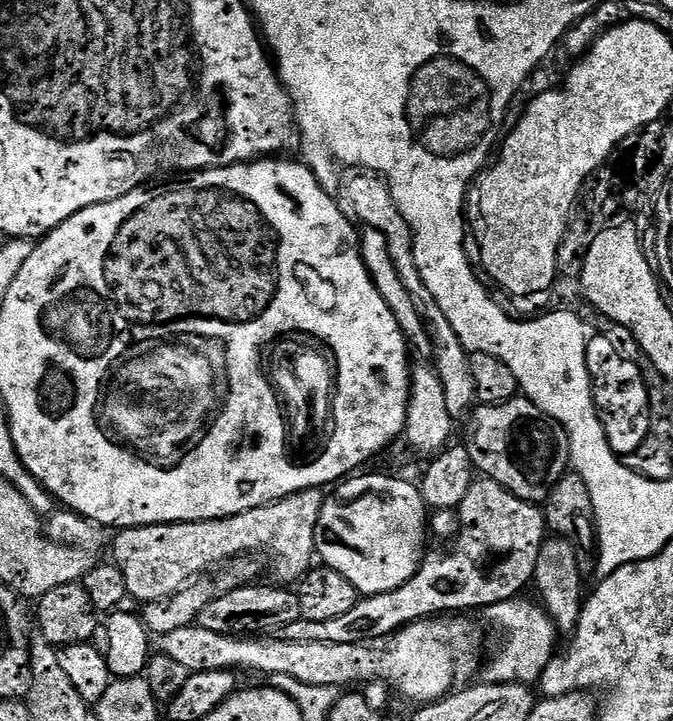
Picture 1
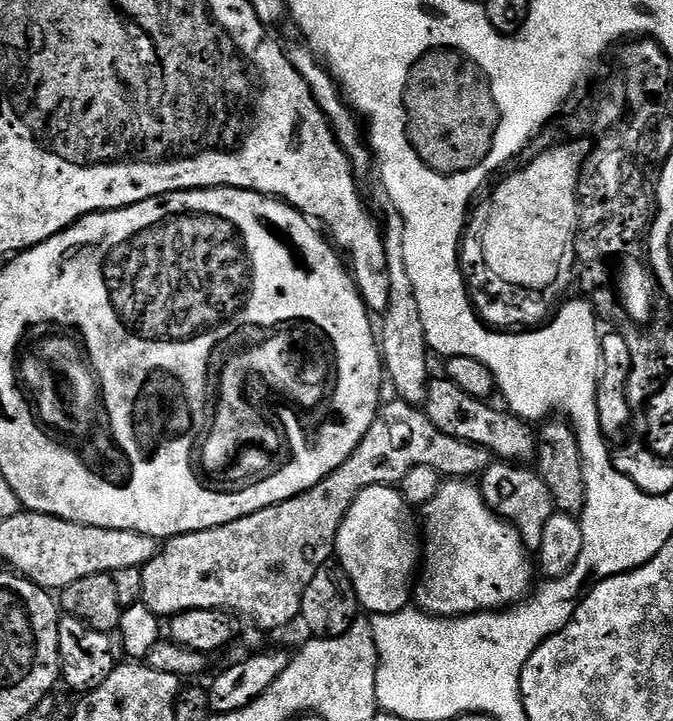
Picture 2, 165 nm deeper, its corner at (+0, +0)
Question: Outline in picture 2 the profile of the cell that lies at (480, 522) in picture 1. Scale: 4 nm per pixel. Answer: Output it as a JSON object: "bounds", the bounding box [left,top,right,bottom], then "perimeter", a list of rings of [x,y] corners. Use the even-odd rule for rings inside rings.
{"bounds":[478,462,554,550],"perimeter":[[[494,462],[479,477],[478,487],[484,501],[497,512],[499,516],[504,517],[508,523],[515,526],[520,531],[520,537],[524,543],[524,547],[529,550],[538,550],[542,546],[542,533],[546,530],[546,522],[550,522],[554,505],[552,495],[550,494],[550,486],[546,486],[546,482],[540,477],[539,471],[532,466],[521,466],[516,462]]]}

